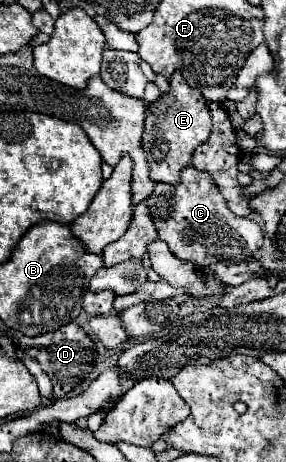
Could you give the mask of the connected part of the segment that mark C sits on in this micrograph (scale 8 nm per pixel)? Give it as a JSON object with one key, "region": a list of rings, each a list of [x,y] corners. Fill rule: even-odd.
{"region":[[[193,167],[183,169],[179,185],[165,187],[165,183],[157,183],[151,199],[145,203],[151,207],[151,215],[155,215],[159,239],[165,241],[169,251],[181,261],[191,261],[199,267],[215,263],[247,263],[263,245],[261,225],[255,219],[233,215],[227,203],[223,203],[223,195],[219,195],[215,183],[211,183],[211,177]]]}

